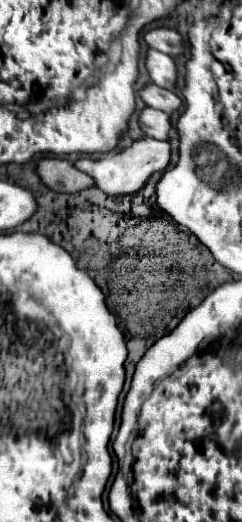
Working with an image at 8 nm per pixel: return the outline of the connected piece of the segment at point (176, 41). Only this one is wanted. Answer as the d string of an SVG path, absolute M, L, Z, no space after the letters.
M151 28L143 34L143 40L147 42L149 48L155 48L159 52L165 52L169 56L177 56L183 52L183 42L179 32L171 28Z

